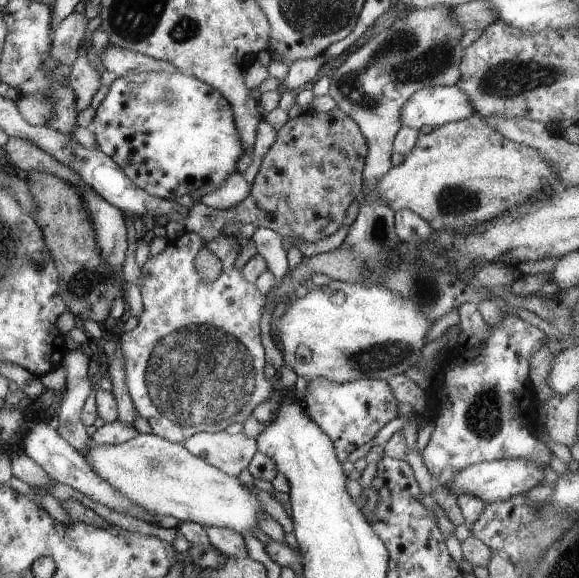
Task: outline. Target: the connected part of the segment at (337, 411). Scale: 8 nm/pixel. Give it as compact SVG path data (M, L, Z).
M322 377L307 381L302 403L307 415L334 443L338 460L347 462L348 454L372 440L398 415L398 402L385 379L359 378L337 383Z

